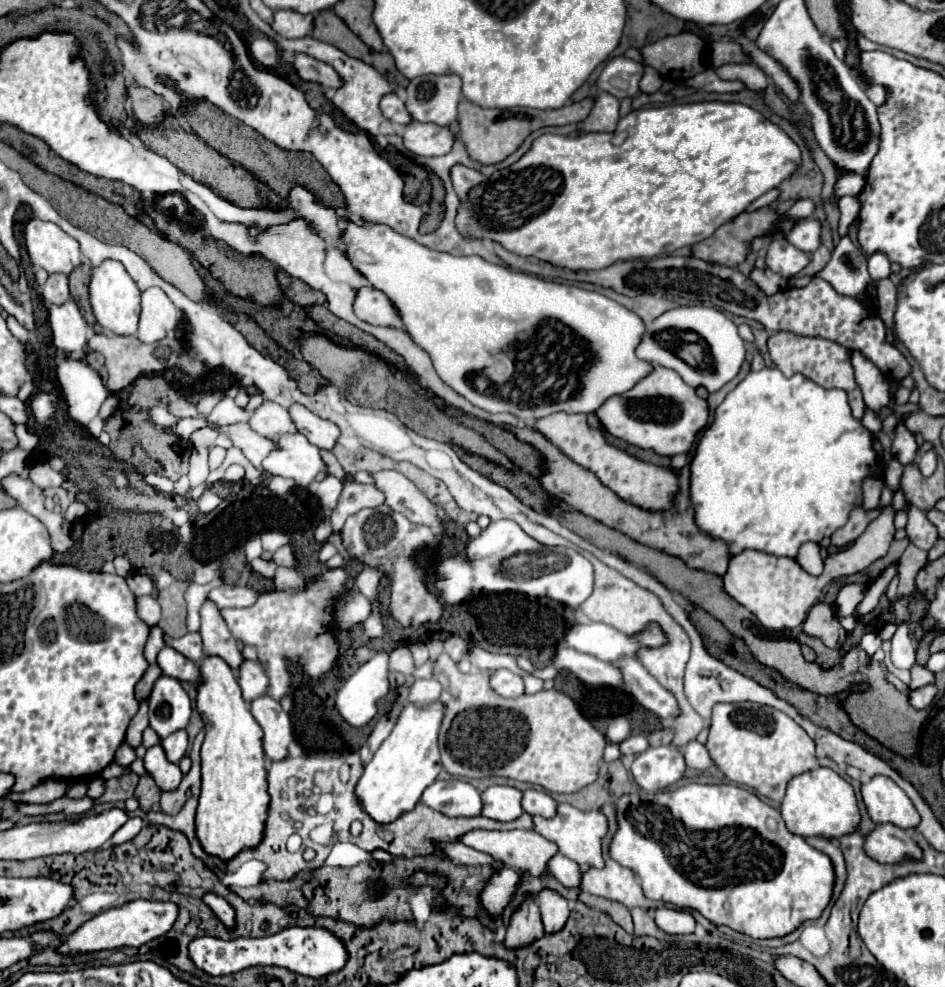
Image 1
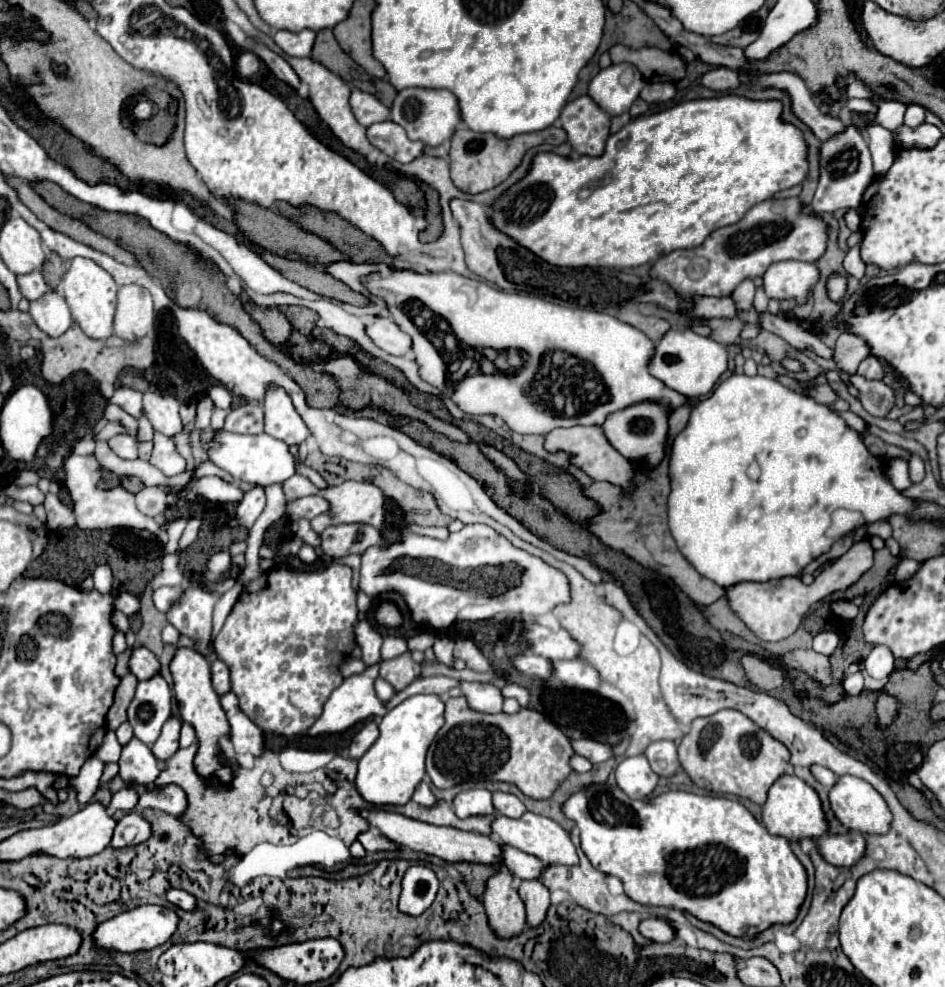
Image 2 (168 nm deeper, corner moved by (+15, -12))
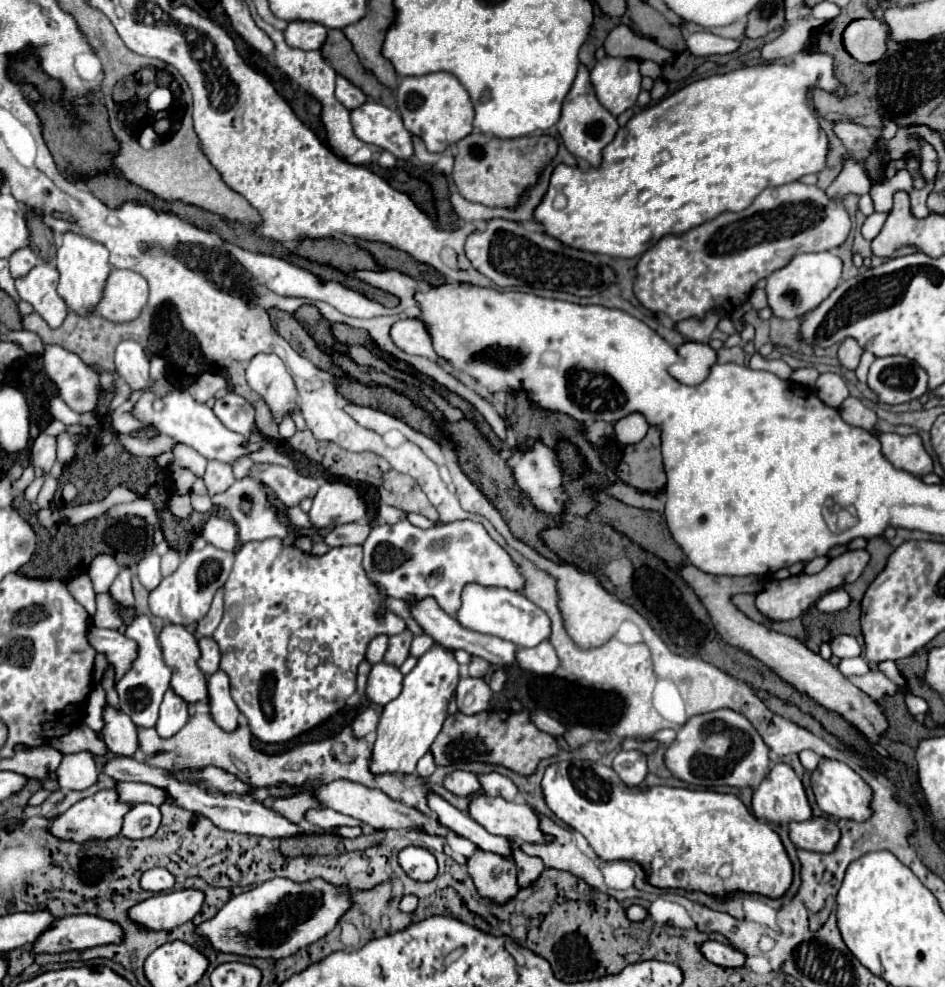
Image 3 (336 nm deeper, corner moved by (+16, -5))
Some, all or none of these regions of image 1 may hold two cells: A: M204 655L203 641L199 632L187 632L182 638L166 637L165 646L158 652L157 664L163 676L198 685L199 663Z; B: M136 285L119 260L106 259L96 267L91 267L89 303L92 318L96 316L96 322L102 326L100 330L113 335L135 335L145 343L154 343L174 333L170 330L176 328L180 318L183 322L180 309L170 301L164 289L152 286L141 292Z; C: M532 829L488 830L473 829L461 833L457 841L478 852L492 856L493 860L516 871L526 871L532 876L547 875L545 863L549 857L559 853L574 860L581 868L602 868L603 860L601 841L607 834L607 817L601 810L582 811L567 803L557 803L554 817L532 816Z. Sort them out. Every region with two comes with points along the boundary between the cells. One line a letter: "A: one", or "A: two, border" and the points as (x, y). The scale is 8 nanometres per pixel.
A: two, border (165, 645), (174, 647), (189, 659), (198, 663)
B: two, border (141, 292), (140, 311), (135, 334)
C: two, border (530, 829), (549, 839), (555, 845), (558, 852)

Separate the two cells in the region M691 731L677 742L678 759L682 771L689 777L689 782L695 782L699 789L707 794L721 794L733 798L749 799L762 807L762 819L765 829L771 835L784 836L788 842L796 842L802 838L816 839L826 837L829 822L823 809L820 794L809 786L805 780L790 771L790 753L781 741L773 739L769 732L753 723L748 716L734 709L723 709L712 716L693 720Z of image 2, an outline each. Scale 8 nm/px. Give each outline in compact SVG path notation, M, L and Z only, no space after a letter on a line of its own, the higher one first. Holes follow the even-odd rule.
M723 709L712 716L700 717L693 720L691 731L677 742L678 759L681 762L682 771L689 777L689 782L695 782L699 789L707 794L721 794L733 798L749 799L752 803L763 807L769 788L781 778L783 774L790 772L790 753L781 741L773 739L769 732L753 723L748 716L734 709Z
M791 771L783 774L769 788L762 814L761 822L769 834L784 836L789 843L802 838L814 840L828 835L829 822L827 822L820 794Z

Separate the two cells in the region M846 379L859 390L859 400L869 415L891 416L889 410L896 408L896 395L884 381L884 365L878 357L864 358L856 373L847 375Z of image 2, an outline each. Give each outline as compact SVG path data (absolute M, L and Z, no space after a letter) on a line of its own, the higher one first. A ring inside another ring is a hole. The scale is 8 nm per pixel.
M867 357L857 367L856 373L866 380L884 380L884 365L878 357Z
M857 373L847 375L846 379L859 390L859 400L869 415L891 416L889 410L896 408L896 395L884 380L866 380Z

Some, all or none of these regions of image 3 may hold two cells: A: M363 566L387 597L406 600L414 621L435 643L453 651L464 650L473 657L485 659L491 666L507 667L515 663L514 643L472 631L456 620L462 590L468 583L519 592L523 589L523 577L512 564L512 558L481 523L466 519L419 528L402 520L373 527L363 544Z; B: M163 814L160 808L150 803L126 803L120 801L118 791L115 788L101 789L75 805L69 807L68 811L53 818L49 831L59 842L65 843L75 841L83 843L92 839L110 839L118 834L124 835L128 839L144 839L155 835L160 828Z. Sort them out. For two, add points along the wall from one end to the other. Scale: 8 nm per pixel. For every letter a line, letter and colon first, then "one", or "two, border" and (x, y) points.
A: two, border (406, 600), (410, 597), (421, 599), (424, 596), (431, 596), (446, 612), (455, 616)
B: two, border (133, 804), (123, 817), (121, 833)

